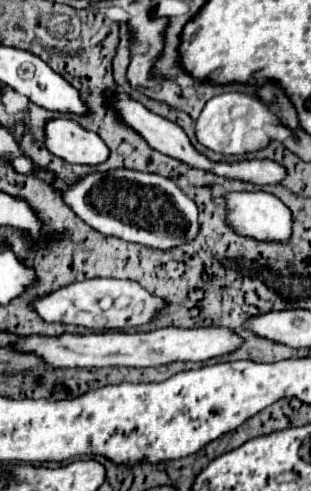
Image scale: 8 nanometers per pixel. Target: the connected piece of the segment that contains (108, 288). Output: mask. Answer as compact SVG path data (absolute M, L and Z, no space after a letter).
M89 279L81 283L71 283L51 295L35 299L33 307L45 321L83 325L95 331L121 331L129 327L139 327L151 323L161 309L167 307L163 297L149 293L137 281L123 279Z

